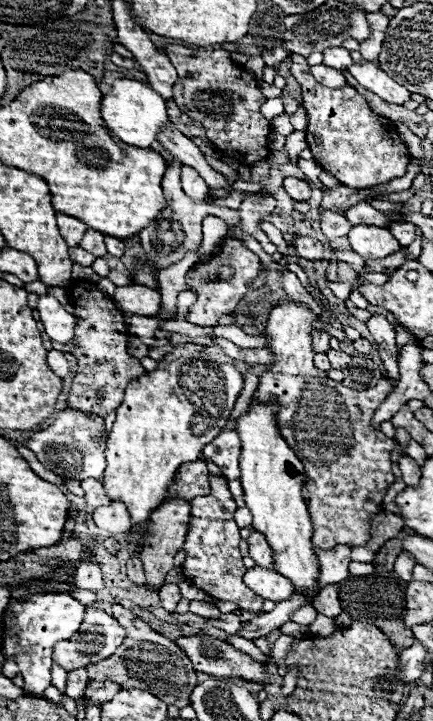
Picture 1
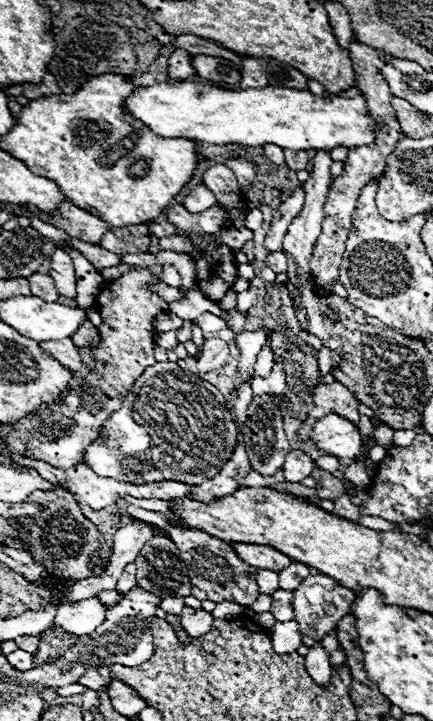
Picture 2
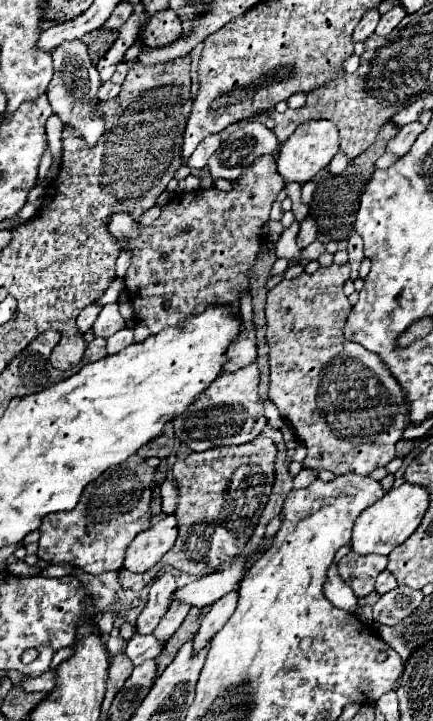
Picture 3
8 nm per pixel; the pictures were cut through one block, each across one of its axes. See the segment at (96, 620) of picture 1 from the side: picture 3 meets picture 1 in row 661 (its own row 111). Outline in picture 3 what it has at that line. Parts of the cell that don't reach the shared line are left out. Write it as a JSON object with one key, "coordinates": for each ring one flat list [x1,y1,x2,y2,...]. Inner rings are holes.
{"coordinates":[[80,40,64,42,54,48,52,60,54,60,54,78,48,84,48,92,46,92,50,98,52,110,62,120,64,128,76,130,88,146,94,146,98,138,104,134,104,118,98,106,100,104,100,98,98,98,100,76,88,56,88,48]]}

